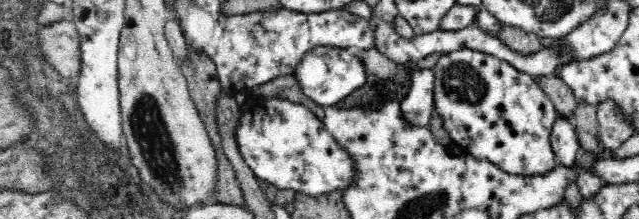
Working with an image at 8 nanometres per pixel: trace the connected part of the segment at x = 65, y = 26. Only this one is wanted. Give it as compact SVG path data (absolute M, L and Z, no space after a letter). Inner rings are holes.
M72 21L54 22L38 32L42 53L63 76L74 82L82 66L80 33Z

